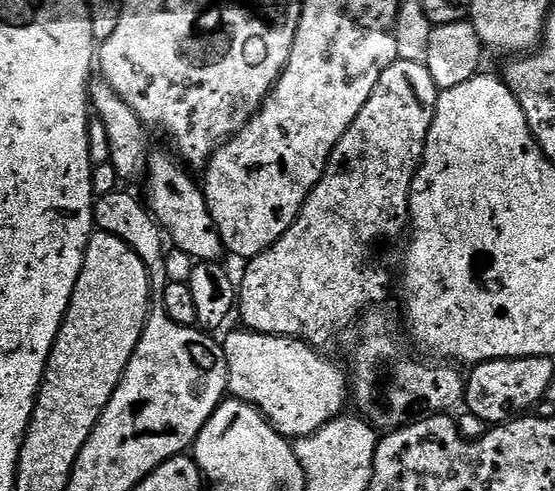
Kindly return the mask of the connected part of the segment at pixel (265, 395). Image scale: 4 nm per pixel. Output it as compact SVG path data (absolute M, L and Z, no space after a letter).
M237 328L230 335L227 336L226 342L221 343L222 351L226 357L226 363L228 364L228 390L233 397L238 398L242 402L247 402L250 406L255 406L259 412L272 424L272 428L276 428L276 432L280 432L291 440L297 440L300 438L307 438L310 434L316 433L320 428L324 428L324 424L328 424L333 418L339 417L343 413L342 410L348 406L348 374L345 369L342 370L333 362L330 358L325 358L322 355L321 349L315 348L310 345L309 342L302 341L301 338L283 338L280 334L256 334L252 330L245 328Z

